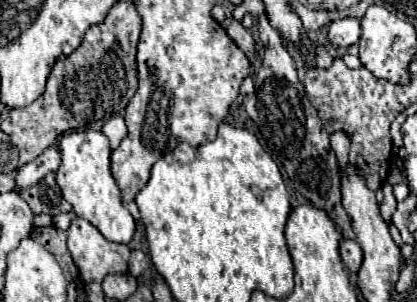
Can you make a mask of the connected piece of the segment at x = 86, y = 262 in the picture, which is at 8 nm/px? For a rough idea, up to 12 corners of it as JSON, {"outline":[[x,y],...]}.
{"outline":[[75,218],[67,252],[85,282],[127,274],[131,250]]}

